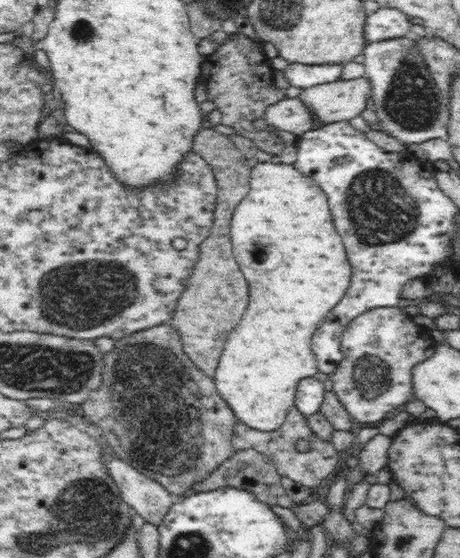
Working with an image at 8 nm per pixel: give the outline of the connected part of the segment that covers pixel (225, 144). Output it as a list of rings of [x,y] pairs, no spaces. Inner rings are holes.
[[[207,125],[197,133],[192,151],[199,158],[205,160],[217,181],[216,213],[222,216],[231,216],[235,207],[240,203],[240,199],[244,199],[248,195],[248,191],[250,191],[249,179],[252,167],[247,164],[247,159],[235,147],[231,137],[216,131],[215,126],[212,129],[212,126]]]

